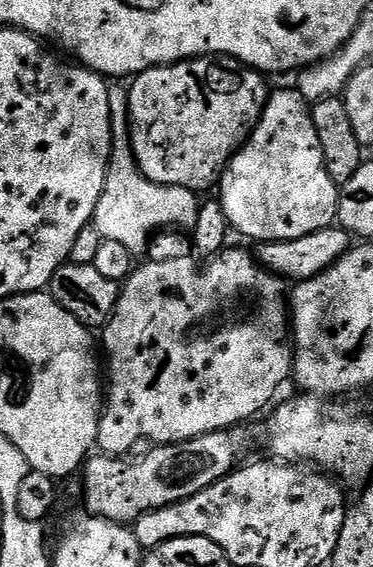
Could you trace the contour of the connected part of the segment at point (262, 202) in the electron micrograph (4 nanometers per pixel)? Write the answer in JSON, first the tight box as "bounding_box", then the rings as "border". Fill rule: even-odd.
{"bounding_box":[217,90,340,242],"border":[[[295,90],[272,91],[247,143],[231,157],[231,163],[223,169],[217,185],[217,201],[223,207],[228,225],[254,242],[292,240],[305,238],[336,223],[339,215],[339,189],[340,185],[335,184],[325,170],[321,142],[317,142],[317,130],[313,130],[308,101]]]}

